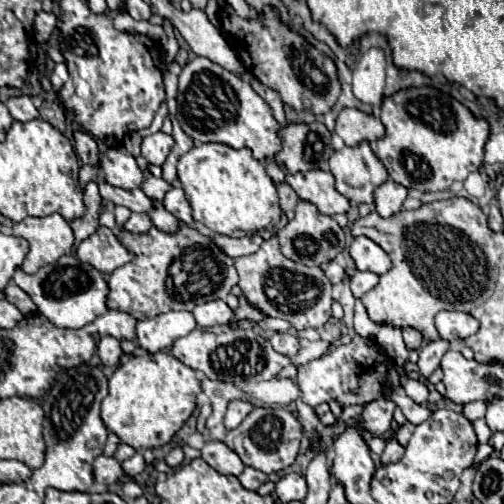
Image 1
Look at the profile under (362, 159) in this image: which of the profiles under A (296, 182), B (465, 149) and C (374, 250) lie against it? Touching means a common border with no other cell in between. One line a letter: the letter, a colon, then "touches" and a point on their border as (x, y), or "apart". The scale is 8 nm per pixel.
A: touches (336, 189)
B: touches (379, 160)
C: apart

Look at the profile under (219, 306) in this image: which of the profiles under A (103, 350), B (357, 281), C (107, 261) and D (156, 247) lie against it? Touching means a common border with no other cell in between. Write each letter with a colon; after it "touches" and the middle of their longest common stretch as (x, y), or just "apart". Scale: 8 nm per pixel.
A: apart
B: apart
C: apart
D: touches (207, 301)

